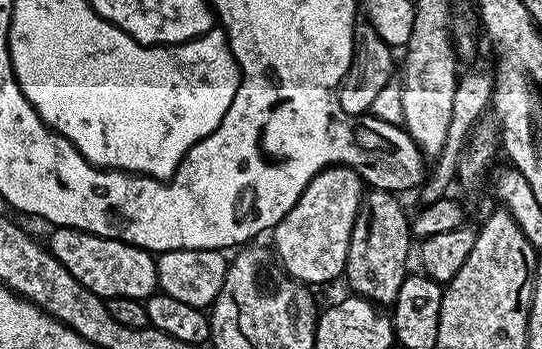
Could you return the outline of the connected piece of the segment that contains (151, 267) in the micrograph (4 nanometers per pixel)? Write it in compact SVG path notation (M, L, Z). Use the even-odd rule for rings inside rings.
M54 227L48 249L68 269L84 289L96 293L103 301L112 297L132 297L147 300L158 291L158 265L155 256L143 247L105 239L74 227Z

